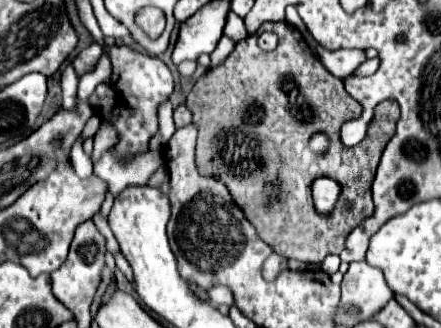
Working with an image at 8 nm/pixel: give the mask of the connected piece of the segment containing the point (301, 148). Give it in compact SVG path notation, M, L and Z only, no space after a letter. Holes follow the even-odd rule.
M263 23L255 35L239 41L223 65L219 65L215 71L207 71L193 85L185 105L193 113L193 123L199 129L195 147L197 171L201 175L215 175L227 183L235 205L239 205L239 209L247 215L247 221L255 225L259 237L275 253L303 263L321 263L331 253L339 255L345 247L347 235L373 213L371 183L385 143L395 135L399 105L395 101L383 101L377 105L371 125L367 127L367 137L357 147L343 147L339 141L339 127L353 117L361 117L361 105L347 95L343 81L335 79L323 67L323 63L309 49L305 37L291 23ZM263 31L273 31L279 37L273 51L263 51L257 45L257 37ZM315 133L325 133L331 139L331 147L323 155L313 155L309 149L309 139ZM317 177L329 177L341 185L341 195L327 217L319 215L313 205L311 183ZM347 203L353 207L347 209Z

